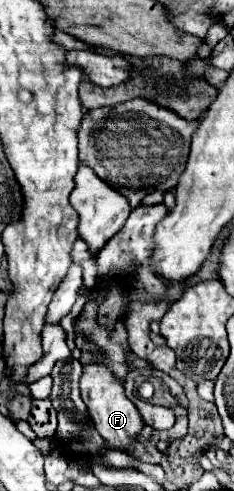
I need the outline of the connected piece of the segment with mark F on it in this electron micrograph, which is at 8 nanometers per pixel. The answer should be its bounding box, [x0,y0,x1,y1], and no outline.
[80,365,144,451]

